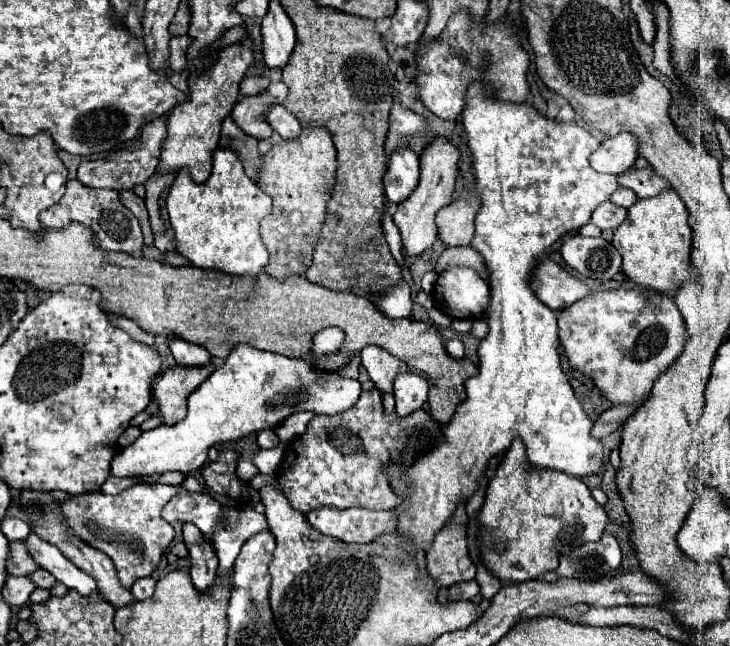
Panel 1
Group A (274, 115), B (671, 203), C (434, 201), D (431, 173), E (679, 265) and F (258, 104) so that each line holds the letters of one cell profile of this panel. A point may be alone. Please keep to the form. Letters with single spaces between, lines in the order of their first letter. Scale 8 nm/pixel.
A
B E
C D
F

